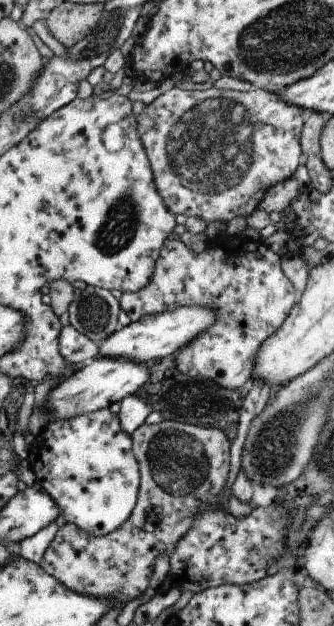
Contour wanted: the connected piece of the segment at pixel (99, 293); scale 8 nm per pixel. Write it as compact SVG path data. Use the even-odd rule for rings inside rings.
M87 286L83 291L76 291L72 304L68 307L69 323L80 332L87 336L97 345L106 340L114 331L116 331L117 316L121 308L119 300L116 299L109 290Z

